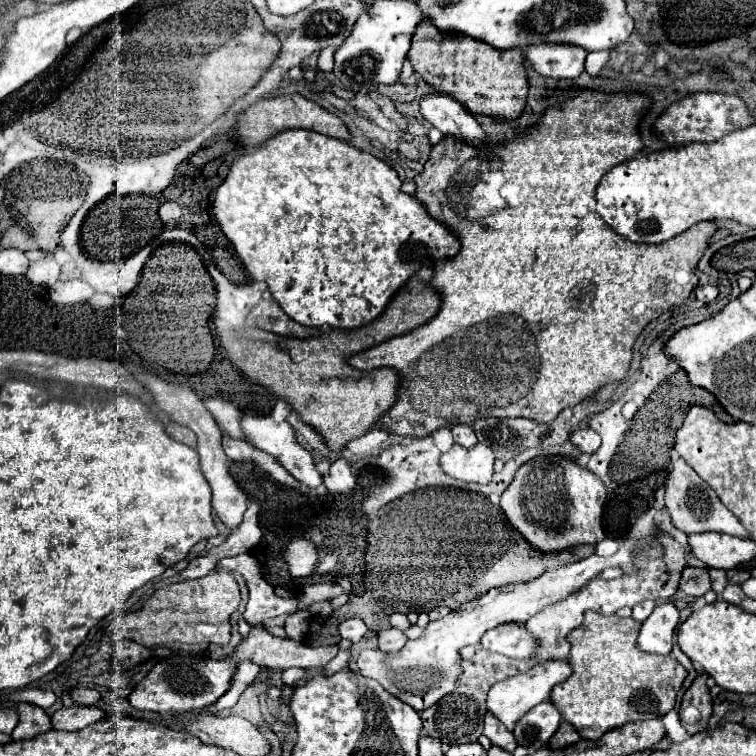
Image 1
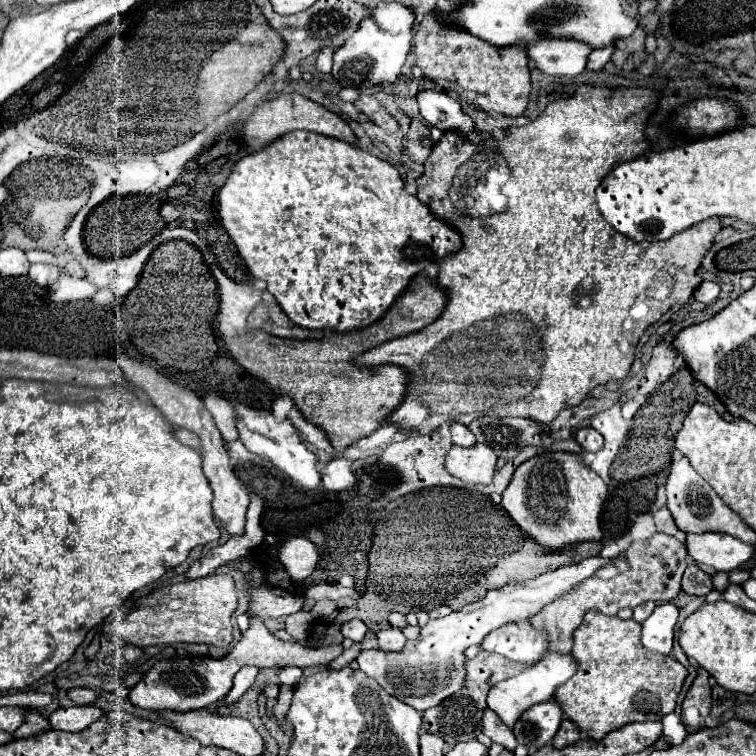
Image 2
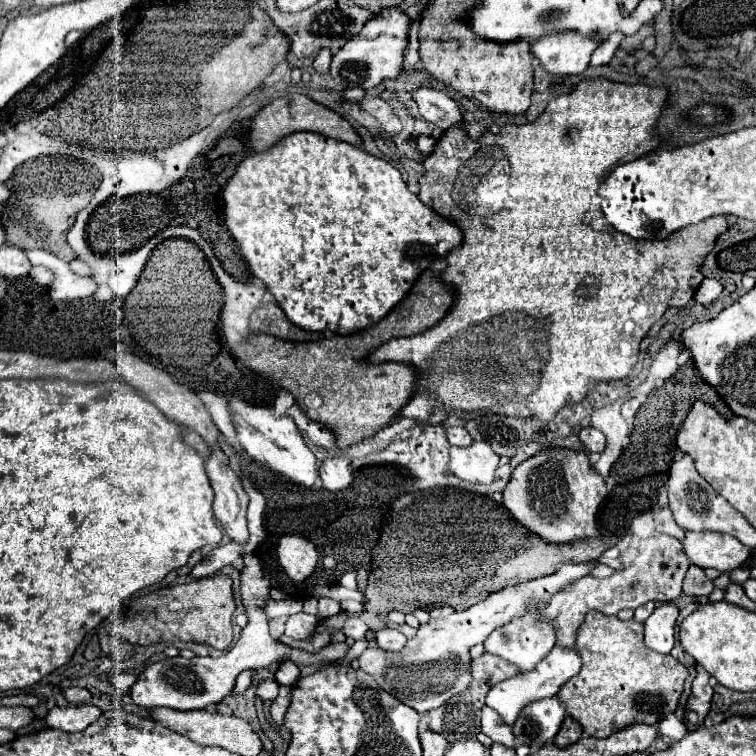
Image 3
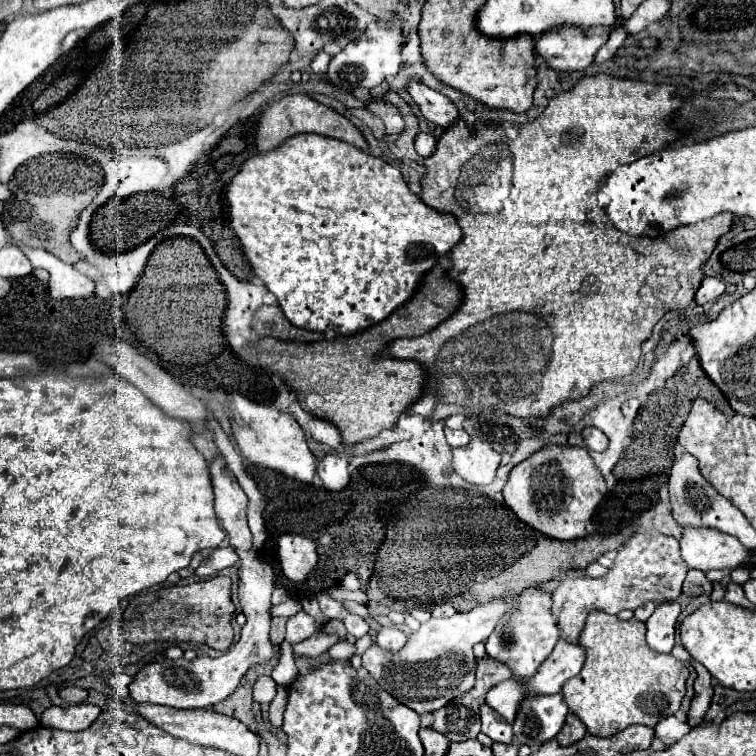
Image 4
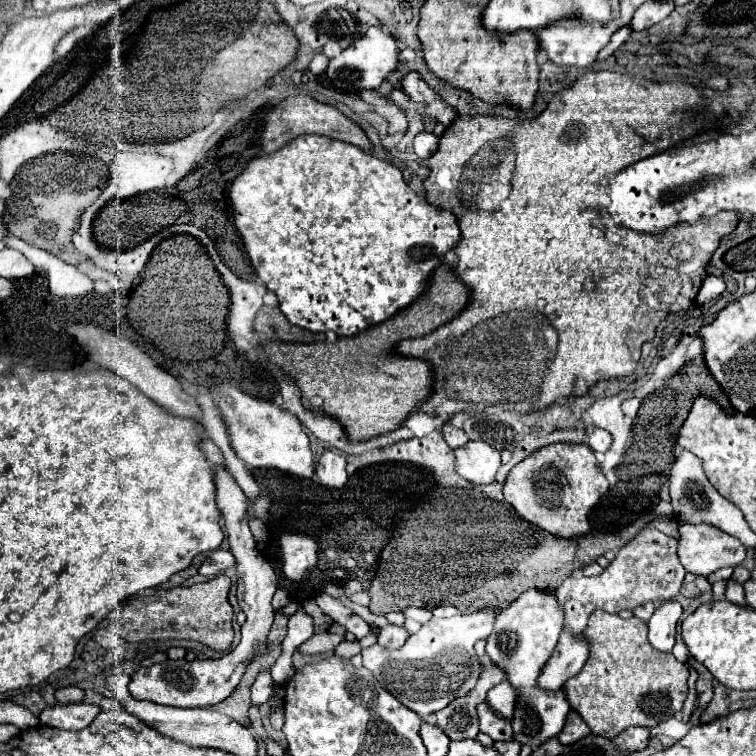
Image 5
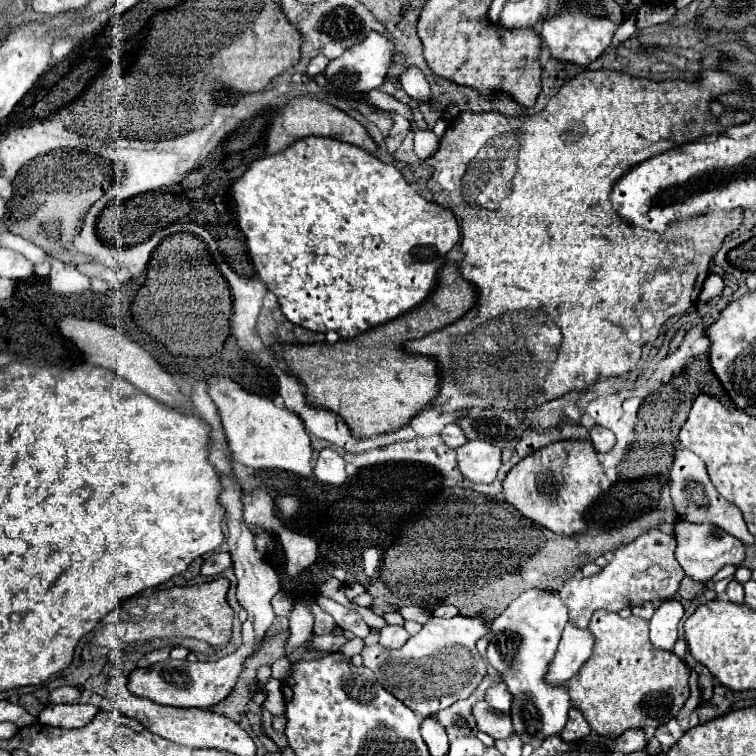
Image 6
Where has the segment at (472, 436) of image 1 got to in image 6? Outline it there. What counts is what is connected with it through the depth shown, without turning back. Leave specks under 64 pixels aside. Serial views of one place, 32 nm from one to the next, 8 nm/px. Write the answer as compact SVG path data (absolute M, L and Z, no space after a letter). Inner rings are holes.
M446 424L444 430L442 430L442 438L444 438L444 442L446 442L450 448L458 448L458 446L462 446L462 444L466 442L464 432L462 432L456 424Z

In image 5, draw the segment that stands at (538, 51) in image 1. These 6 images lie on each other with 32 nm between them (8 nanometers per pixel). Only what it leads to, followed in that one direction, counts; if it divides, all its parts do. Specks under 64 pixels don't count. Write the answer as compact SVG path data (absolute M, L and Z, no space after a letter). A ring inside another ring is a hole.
M560 20L558 24L550 24L544 30L536 34L538 48L548 54L548 60L556 66L574 66L574 68L586 68L590 66L598 52L608 44L610 36L618 30L618 22L608 24L586 24L580 20Z

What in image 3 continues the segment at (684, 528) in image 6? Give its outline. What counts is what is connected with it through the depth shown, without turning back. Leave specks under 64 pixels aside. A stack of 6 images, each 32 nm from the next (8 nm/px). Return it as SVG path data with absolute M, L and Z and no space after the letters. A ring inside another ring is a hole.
M686 532L682 546L692 564L700 568L716 568L720 572L738 568L752 552L752 548L740 544L734 536L720 532Z

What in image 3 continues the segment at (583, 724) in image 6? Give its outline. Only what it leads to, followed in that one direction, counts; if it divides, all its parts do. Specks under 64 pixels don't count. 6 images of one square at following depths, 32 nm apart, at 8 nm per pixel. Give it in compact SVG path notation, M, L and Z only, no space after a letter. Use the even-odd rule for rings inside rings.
M566 716L566 718L564 718L564 724L562 724L562 728L560 728L560 732L556 734L554 744L556 744L558 748L566 748L568 744L578 742L580 738L582 738L582 726L576 724L574 718Z

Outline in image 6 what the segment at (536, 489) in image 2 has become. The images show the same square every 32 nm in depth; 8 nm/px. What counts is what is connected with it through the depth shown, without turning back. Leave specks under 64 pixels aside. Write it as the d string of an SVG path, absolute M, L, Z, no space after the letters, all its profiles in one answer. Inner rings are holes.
M562 440L548 444L532 452L532 456L520 460L504 480L504 498L532 522L548 528L550 532L572 536L588 528L584 512L602 492L606 492L606 488L610 488L610 480L606 478L592 444Z

